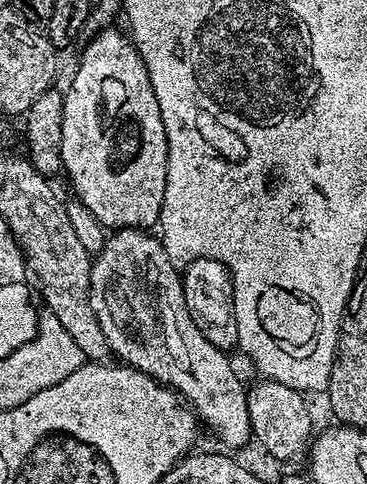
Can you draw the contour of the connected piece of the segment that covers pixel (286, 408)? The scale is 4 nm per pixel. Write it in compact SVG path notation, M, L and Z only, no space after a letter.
M259 379L247 389L251 433L278 460L298 460L307 455L315 435L314 416L305 404L303 393L292 390L275 380Z

